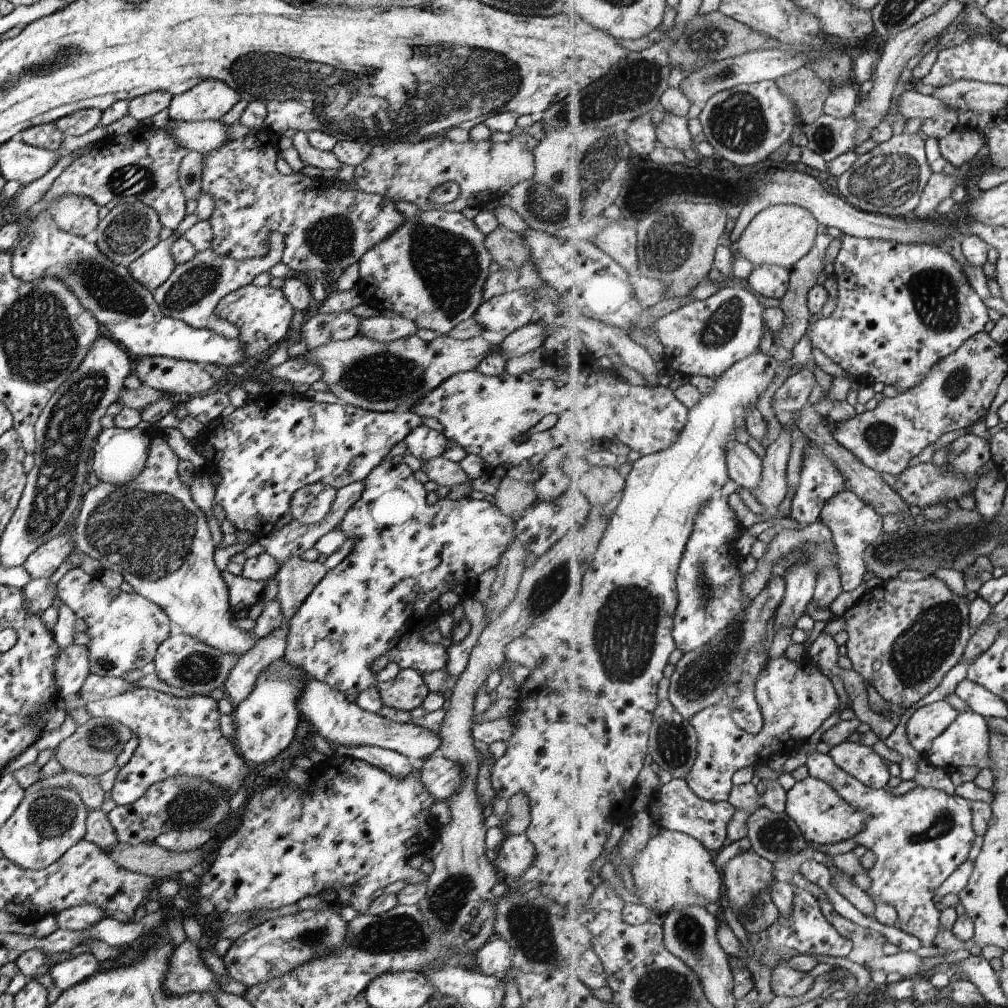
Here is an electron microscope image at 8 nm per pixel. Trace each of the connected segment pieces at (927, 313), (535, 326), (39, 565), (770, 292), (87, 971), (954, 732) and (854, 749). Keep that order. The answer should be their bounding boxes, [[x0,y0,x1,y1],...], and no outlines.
[[809,235,989,393],[497,322,545,358],[22,533,77,580],[747,265,790,299],[48,953,98,992],[926,710,990,773],[828,743,889,789]]

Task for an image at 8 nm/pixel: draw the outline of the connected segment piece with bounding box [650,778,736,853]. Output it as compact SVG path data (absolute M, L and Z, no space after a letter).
M672 778L657 793L657 804L650 814L655 824L664 829L678 830L697 837L711 852L719 853L729 842L728 826L735 812L729 801L710 801L701 798L686 779Z

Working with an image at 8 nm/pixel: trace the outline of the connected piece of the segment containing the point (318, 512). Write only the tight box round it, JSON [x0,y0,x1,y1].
[288,483,335,524]

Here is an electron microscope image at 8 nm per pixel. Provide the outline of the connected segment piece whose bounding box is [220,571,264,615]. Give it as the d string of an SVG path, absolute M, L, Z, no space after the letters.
M228 571L220 572L221 578L228 590L228 609L231 614L236 614L242 609L248 609L262 598L263 584L252 581Z

